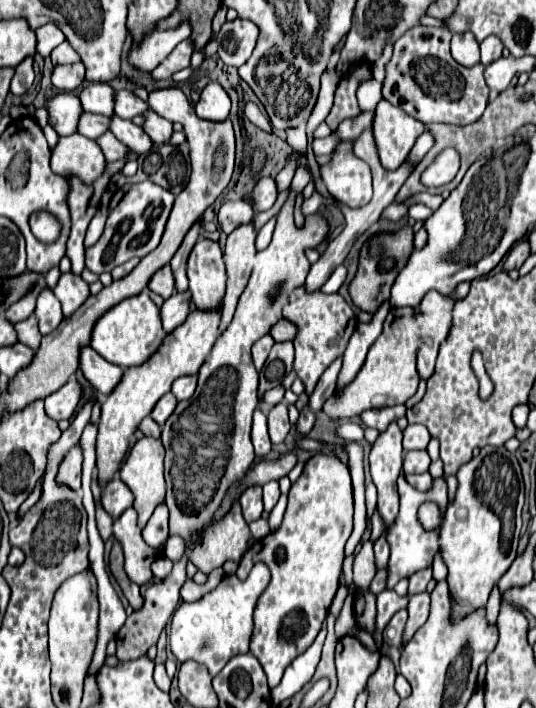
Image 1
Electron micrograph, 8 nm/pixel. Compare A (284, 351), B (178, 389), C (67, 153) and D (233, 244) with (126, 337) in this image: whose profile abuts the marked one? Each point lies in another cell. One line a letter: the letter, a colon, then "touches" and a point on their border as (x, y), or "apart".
A: apart
B: apart
C: apart
D: apart

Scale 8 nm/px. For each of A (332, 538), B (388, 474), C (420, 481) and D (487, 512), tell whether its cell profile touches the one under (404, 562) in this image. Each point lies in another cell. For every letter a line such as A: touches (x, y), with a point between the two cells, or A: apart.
A: apart
B: touches (398, 499)
C: touches (413, 486)
D: touches (423, 527)

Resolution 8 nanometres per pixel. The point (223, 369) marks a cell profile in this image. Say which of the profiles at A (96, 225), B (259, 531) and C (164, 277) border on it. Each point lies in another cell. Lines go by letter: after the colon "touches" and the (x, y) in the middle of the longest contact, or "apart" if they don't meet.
A: apart
B: touches (249, 530)
C: apart

